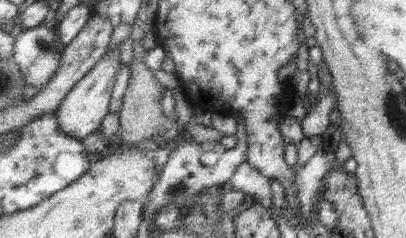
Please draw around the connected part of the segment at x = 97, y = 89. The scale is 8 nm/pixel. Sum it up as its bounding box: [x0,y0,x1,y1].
[56,49,122,139]

